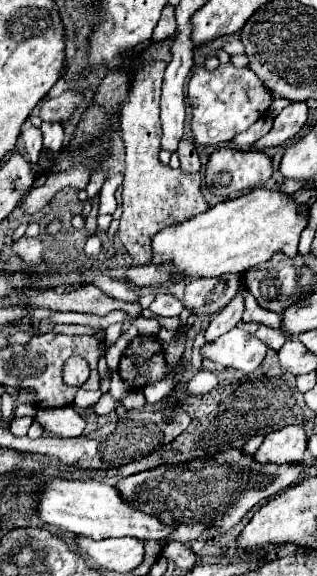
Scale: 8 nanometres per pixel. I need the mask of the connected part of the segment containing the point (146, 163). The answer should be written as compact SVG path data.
M130 49L122 53L116 65L130 67L134 71L130 77L128 99L120 109L120 133L126 145L126 177L124 177L124 213L118 225L118 237L132 257L134 265L148 265L152 261L152 237L170 225L192 219L208 211L208 203L200 193L200 175L172 169L160 163L160 87L166 63L164 61L142 61L140 49Z

